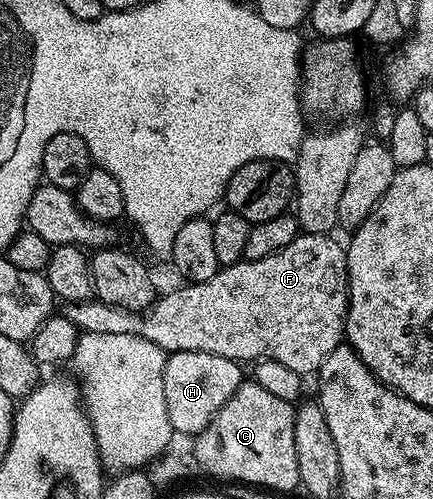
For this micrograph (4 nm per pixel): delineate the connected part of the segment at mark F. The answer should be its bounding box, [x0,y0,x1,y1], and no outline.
[65,233,347,376]

